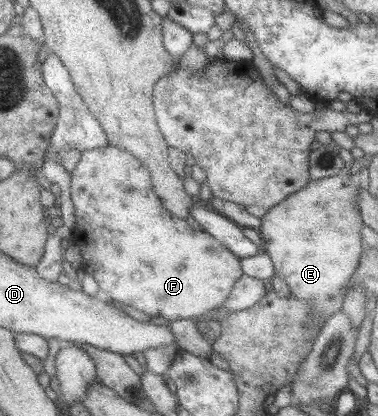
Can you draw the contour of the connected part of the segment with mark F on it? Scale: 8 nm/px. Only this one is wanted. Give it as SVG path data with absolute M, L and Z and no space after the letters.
M108 144L83 152L71 171L70 195L77 217L71 241L79 249L80 257L84 257L80 262L86 265L86 271L114 302L129 305L150 318L163 317L170 322L200 318L224 305L233 285L242 277L242 259L213 235L205 230L197 232L186 219L172 215L156 195L149 171L122 148Z

